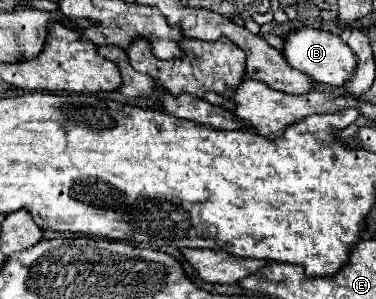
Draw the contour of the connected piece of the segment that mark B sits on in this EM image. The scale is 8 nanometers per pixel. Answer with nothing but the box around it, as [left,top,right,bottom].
[285,28,357,88]

